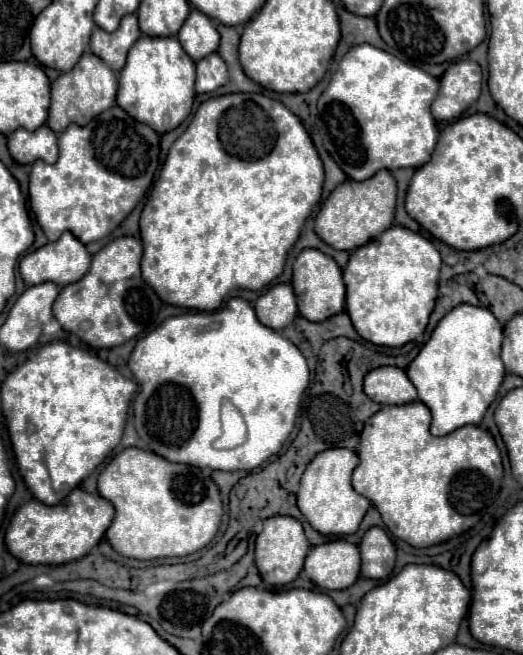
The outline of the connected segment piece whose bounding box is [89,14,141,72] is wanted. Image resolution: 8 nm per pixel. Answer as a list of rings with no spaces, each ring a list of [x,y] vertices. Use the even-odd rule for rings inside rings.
[[[129,14],[129,16],[123,16],[119,28],[111,34],[101,28],[95,28],[91,34],[89,50],[97,54],[111,70],[119,72],[125,64],[129,48],[139,36],[141,36],[141,30],[137,26],[137,18],[135,14]]]

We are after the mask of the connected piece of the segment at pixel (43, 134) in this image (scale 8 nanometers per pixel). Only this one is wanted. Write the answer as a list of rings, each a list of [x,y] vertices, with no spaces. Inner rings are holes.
[[[45,124],[33,132],[19,128],[9,134],[9,152],[19,164],[33,164],[35,160],[45,160],[53,164],[57,160],[57,136]]]

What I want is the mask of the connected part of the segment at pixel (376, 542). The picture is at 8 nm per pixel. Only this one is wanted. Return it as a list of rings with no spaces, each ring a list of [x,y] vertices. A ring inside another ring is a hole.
[[[369,528],[359,544],[361,550],[361,576],[387,578],[395,568],[395,546],[383,528]]]

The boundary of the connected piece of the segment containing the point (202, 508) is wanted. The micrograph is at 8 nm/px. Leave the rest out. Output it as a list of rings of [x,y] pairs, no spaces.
[[[125,448],[99,474],[99,494],[115,506],[107,540],[115,552],[137,560],[187,556],[209,544],[221,524],[219,488],[195,468],[173,464],[159,454]]]

